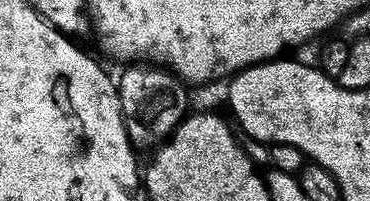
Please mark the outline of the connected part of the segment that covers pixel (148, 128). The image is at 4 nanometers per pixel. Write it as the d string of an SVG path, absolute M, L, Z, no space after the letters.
M138 62L133 66L123 68L126 69L123 70L122 77L120 75L117 77L116 83L130 142L139 149L146 147L149 149L165 140L178 124L186 119L188 115L186 91L188 88L184 81L174 75L169 68L151 66L146 62Z

